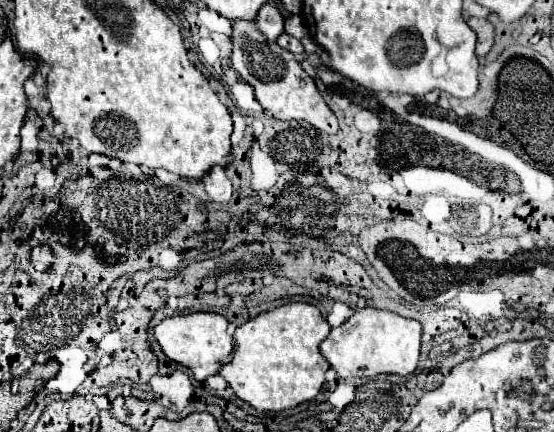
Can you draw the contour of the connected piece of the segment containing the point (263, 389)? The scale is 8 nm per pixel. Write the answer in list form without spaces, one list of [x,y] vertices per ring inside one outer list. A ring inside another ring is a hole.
[[[285,303],[235,329],[233,359],[221,367],[219,375],[239,399],[257,411],[283,411],[297,407],[299,403],[311,401],[325,383],[329,363],[325,363],[319,343],[329,331],[329,323],[315,305]]]

